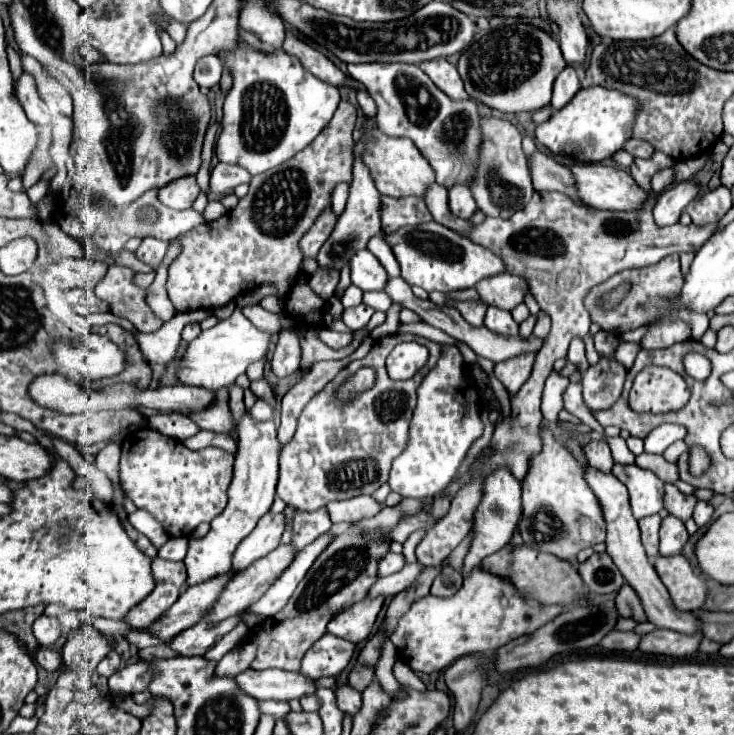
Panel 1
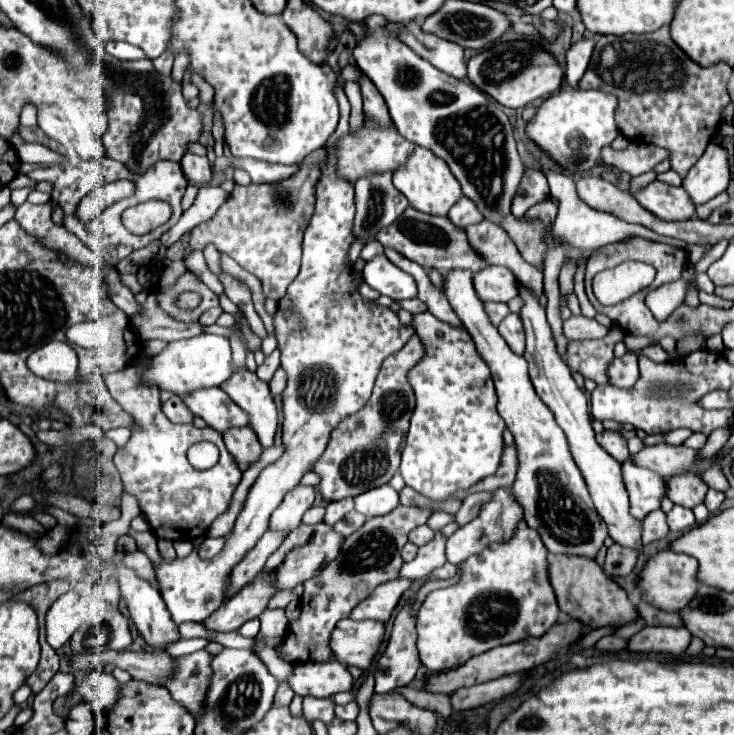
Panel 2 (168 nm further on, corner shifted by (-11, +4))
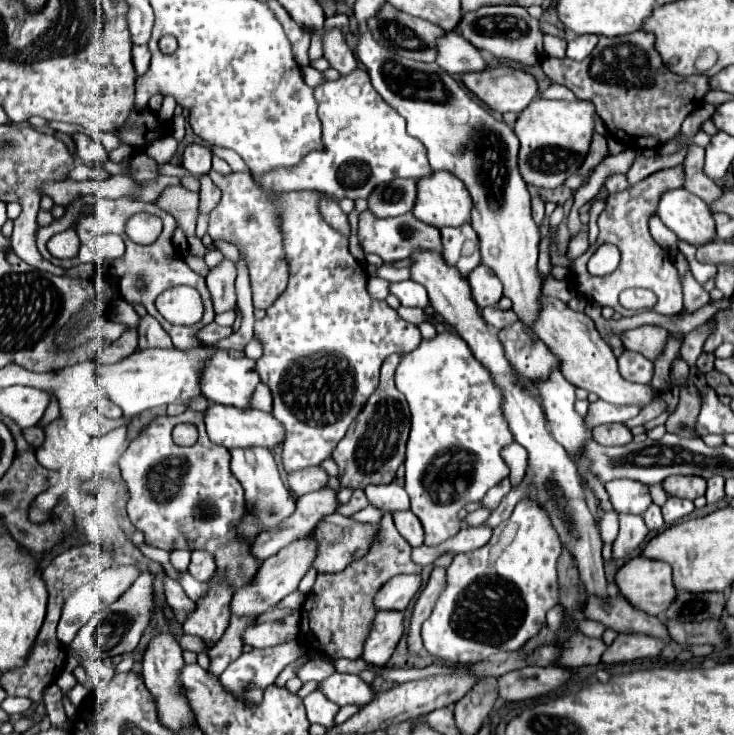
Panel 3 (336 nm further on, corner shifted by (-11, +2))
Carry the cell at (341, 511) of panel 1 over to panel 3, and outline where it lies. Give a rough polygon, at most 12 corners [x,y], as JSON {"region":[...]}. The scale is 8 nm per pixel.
{"region":[[399,484],[367,486],[369,504],[383,512],[409,510]]}

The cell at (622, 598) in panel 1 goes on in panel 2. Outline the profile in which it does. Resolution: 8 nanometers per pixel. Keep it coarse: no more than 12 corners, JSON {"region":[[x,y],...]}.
{"region":[[645,602],[637,604],[647,626],[681,628],[679,614],[663,612]]}

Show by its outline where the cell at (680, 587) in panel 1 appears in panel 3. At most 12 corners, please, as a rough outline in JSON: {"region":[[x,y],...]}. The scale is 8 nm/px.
{"region":[[631,558],[615,576],[639,610],[663,616],[677,598],[667,562]]}

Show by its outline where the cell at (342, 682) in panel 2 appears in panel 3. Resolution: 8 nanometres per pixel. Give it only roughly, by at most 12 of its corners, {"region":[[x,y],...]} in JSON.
{"region":[[331,674],[317,690],[331,702],[365,706],[375,692],[355,674]]}

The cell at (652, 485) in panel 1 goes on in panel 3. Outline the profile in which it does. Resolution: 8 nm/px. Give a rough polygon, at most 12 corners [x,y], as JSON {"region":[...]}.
{"region":[[637,480],[605,484],[615,512],[645,514],[649,486]]}

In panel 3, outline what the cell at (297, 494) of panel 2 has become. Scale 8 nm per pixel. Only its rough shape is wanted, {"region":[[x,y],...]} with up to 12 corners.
{"region":[[319,466],[287,478],[293,500],[321,490],[327,474]]}

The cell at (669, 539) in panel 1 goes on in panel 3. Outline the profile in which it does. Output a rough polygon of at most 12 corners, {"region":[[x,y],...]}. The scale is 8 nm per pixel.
{"region":[[671,496],[663,506],[663,520],[673,526],[695,510],[691,500]]}

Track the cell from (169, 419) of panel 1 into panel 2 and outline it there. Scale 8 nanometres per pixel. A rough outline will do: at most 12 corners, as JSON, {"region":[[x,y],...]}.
{"region":[[179,396],[163,402],[163,412],[171,422],[193,422],[193,412]]}

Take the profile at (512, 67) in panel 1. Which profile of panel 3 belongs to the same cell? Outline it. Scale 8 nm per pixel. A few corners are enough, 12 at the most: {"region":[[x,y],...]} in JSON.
{"region":[[503,64],[463,84],[495,112],[523,112],[539,92],[533,74]]}

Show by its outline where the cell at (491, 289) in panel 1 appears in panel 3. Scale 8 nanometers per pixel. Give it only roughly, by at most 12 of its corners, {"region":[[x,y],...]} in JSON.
{"region":[[479,264],[467,276],[479,308],[497,304],[503,284],[491,268]]}

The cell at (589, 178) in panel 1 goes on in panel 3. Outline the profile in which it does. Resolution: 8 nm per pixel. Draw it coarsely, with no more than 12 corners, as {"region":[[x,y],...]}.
{"region":[[687,190],[659,198],[657,216],[679,240],[715,238],[709,206]]}

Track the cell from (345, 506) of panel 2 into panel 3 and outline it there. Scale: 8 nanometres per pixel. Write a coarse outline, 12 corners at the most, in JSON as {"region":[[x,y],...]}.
{"region":[[353,490],[347,504],[339,506],[341,516],[363,510],[369,502],[363,490]]}

